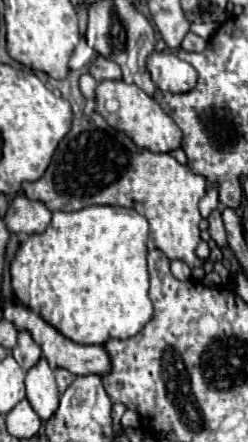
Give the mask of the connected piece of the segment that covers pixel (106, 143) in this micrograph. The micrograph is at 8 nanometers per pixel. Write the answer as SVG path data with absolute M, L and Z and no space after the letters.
M98 113L82 115L72 121L72 129L60 141L46 173L38 181L24 181L22 191L28 199L38 193L50 211L76 211L88 205L122 205L136 209L150 223L150 237L166 257L180 259L188 267L202 267L196 247L200 243L198 201L206 193L206 179L180 165L170 153L138 149L134 141L112 129Z

